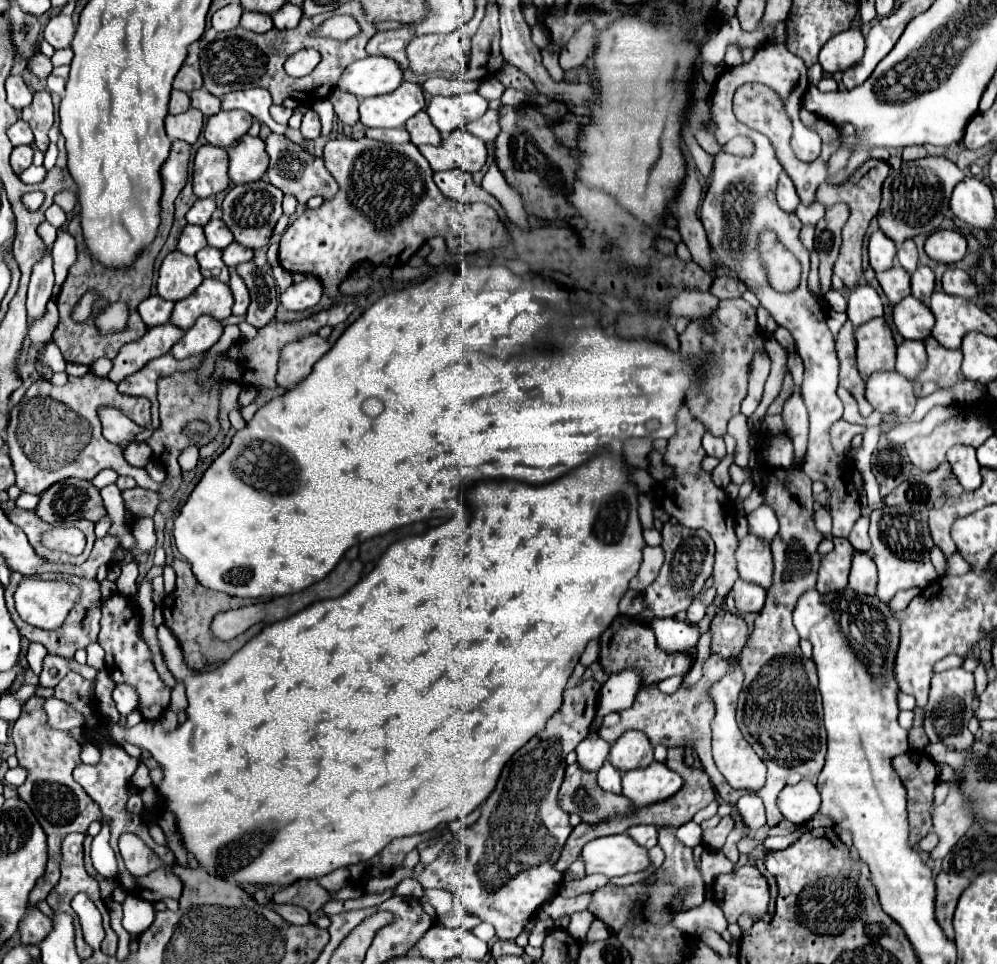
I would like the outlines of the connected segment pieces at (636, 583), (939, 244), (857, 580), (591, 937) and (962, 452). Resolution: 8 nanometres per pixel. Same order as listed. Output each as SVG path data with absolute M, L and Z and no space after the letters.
M645 546L643 548L641 568L639 568L637 576L629 582L629 588L637 590L637 592L641 592L643 588L647 588L657 578L661 566L663 566L663 548L661 546L657 546L657 548Z
M939 230L927 238L925 252L931 260L953 264L963 260L963 256L967 254L967 240L955 230Z
M855 552L849 574L849 588L853 588L859 594L875 594L875 584L877 584L875 562L871 560L871 556Z
M595 920L595 922L591 924L589 932L587 932L587 942L595 942L595 940L607 940L609 936L611 936L611 932L609 932L607 924L605 924L605 922L601 922L601 920Z
M953 446L947 452L947 460L953 468L953 474L959 478L961 486L965 490L977 490L981 484L981 472L979 462L975 458L975 448L969 446Z

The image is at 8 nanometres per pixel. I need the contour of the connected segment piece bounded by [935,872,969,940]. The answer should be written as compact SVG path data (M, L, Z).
M941 872L937 876L937 898L935 898L935 914L943 932L953 940L953 912L961 892L969 886L969 880L959 874Z

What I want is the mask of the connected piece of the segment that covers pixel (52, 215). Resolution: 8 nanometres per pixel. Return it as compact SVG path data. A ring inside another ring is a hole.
M53 204L53 206L47 210L47 220L49 220L55 228L63 228L65 222L67 222L67 216L65 216L65 212L63 212L57 204Z

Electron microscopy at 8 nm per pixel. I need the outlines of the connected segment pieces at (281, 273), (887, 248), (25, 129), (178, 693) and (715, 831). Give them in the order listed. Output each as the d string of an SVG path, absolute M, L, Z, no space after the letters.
M277 266L277 268L273 270L273 276L275 276L276 284L280 288L280 293L284 292L285 288L293 283L291 274L289 274L285 268L281 268L281 266Z
M881 230L873 232L869 236L869 262L875 272L881 272L885 268L893 266L895 258L895 242L887 238Z
M17 120L9 130L7 136L11 140L13 146L21 146L21 144L33 144L33 132L29 128L29 124L25 124L23 120Z
M177 682L177 686L173 688L173 694L171 694L171 710L177 712L177 710L185 710L187 706L187 698L185 698L185 686L183 682Z
M725 816L725 818L721 818L721 822L719 822L715 828L703 830L703 846L705 846L707 850L721 850L723 844L725 844L727 834L729 834L731 828L733 828L733 824L735 824L733 818L731 818L731 816Z

